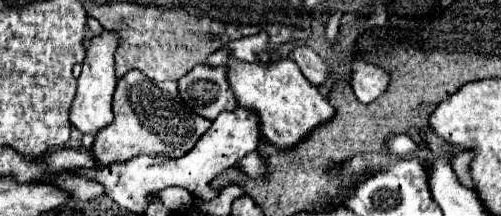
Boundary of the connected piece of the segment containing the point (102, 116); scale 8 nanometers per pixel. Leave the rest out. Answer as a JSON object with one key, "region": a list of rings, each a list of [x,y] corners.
{"region":[[[103,29],[101,35],[95,35],[89,41],[87,55],[83,61],[83,73],[79,75],[79,85],[77,85],[77,97],[71,105],[71,123],[81,131],[81,133],[95,133],[103,129],[103,125],[111,123],[111,101],[113,101],[113,91],[115,91],[115,67],[113,67],[113,55],[119,43],[119,31],[115,29]]]}

